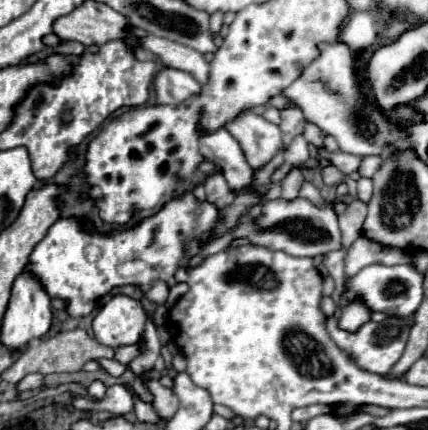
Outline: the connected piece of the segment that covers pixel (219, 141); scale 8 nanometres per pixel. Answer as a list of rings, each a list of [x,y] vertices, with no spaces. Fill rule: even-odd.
[[[219,127],[213,133],[205,133],[199,139],[199,151],[201,155],[211,161],[217,169],[221,169],[229,189],[235,195],[241,195],[243,189],[253,189],[255,181],[255,169],[247,163],[245,153],[237,139],[225,129]]]

